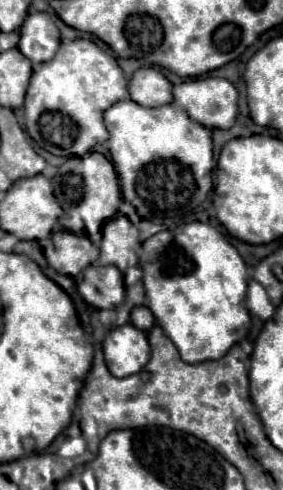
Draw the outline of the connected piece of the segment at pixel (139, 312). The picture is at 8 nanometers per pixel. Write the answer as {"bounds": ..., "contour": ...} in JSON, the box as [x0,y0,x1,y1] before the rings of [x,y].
{"bounds":[131,306,155,330],"contour":[[[135,306],[131,310],[131,322],[139,328],[139,330],[151,330],[151,326],[155,324],[155,318],[151,314],[151,310],[147,306]]]}

